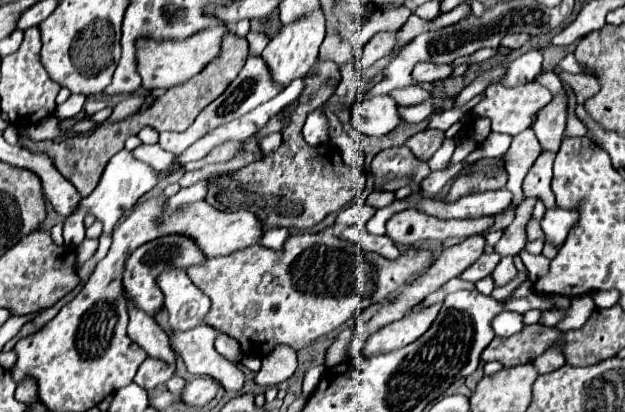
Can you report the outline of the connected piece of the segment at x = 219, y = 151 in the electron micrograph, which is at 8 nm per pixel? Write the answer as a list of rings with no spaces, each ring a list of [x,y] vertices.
[[[224,142],[220,146],[216,146],[212,152],[208,152],[204,158],[196,160],[196,162],[188,162],[184,164],[184,170],[198,170],[206,164],[216,164],[216,162],[226,162],[230,160],[238,150],[238,142]]]

